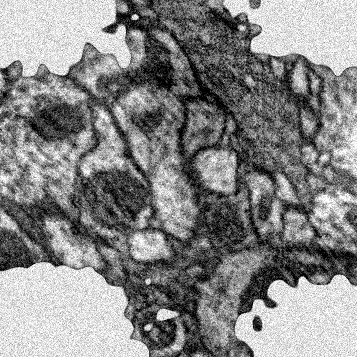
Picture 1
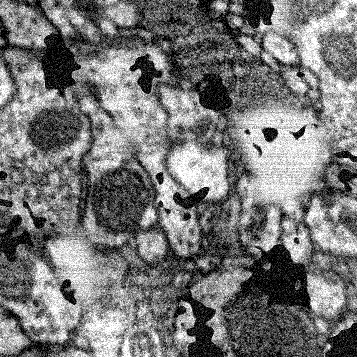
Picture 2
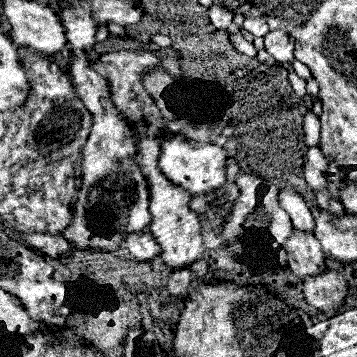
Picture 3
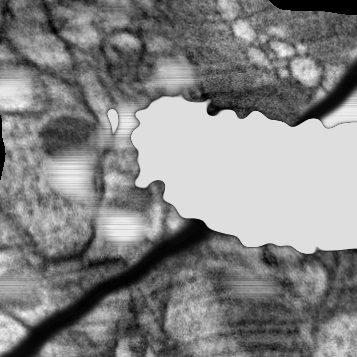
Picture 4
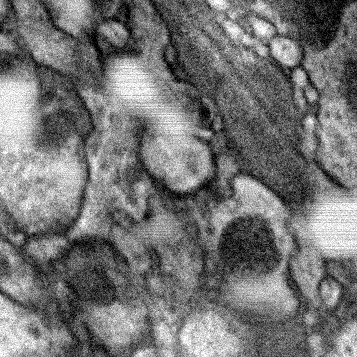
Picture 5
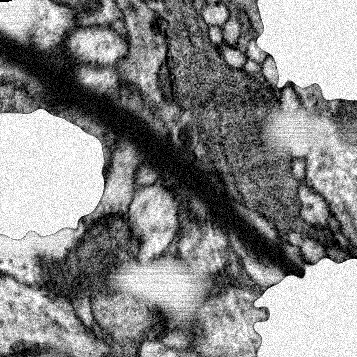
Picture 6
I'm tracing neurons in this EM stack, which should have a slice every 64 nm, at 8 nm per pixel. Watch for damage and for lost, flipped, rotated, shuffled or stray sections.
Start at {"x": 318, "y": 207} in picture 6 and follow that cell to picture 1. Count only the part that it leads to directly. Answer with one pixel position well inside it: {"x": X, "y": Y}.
{"x": 309, "y": 156}

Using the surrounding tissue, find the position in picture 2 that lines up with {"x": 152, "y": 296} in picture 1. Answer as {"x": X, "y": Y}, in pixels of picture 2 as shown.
{"x": 141, "y": 309}

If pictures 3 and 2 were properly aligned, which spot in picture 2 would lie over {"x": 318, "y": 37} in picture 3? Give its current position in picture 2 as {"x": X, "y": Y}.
{"x": 325, "y": 49}

